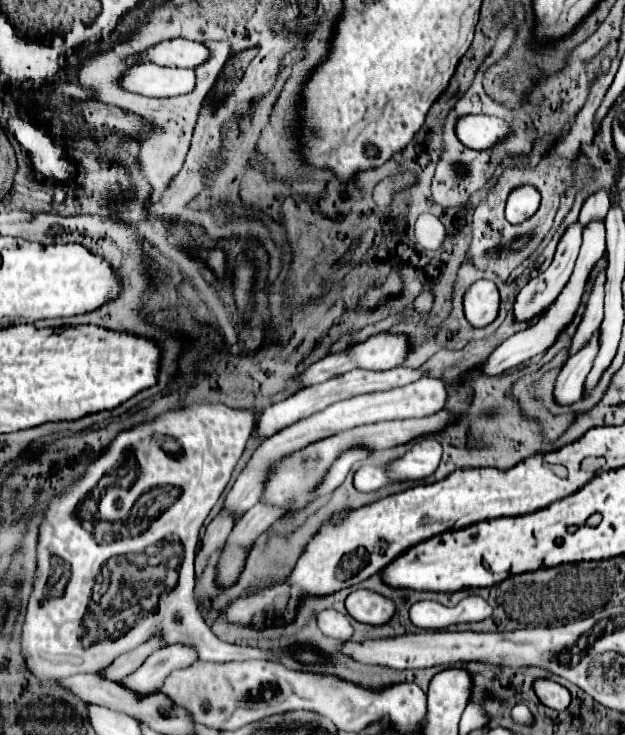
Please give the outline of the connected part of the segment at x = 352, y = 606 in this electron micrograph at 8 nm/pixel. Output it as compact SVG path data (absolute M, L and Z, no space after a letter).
M369 589L353 591L345 599L345 607L355 621L367 625L387 623L395 615L395 603L383 597L381 593L373 593Z

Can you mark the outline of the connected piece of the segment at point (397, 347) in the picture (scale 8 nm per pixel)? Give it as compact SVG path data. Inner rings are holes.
M379 333L379 335L373 335L369 337L365 343L361 345L353 345L345 351L339 351L339 353L331 353L327 355L325 359L313 363L303 375L299 375L299 385L301 387L311 387L311 385L317 385L317 383L323 383L335 375L341 375L345 371L351 371L351 369L371 369L371 371L387 371L387 369L395 369L401 365L401 361L405 359L407 355L407 337L405 335L387 335L387 333Z

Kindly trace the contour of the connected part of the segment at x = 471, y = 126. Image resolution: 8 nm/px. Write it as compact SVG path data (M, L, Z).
M467 115L457 121L457 137L471 149L489 149L509 135L509 125L503 119L487 115Z

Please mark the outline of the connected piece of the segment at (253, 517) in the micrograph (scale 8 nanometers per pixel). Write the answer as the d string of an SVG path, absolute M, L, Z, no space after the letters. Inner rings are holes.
M257 503L235 523L215 569L215 583L219 589L229 589L237 583L251 545L263 531L267 531L277 521L279 513L281 511L277 507Z

